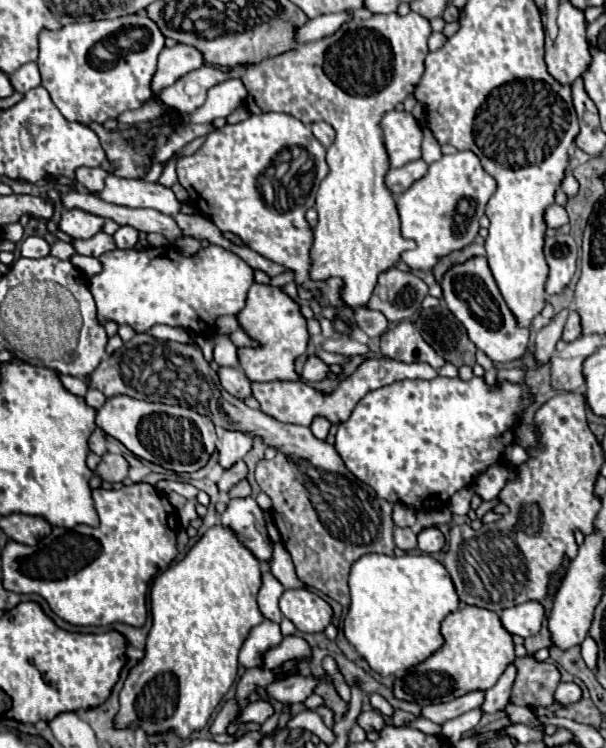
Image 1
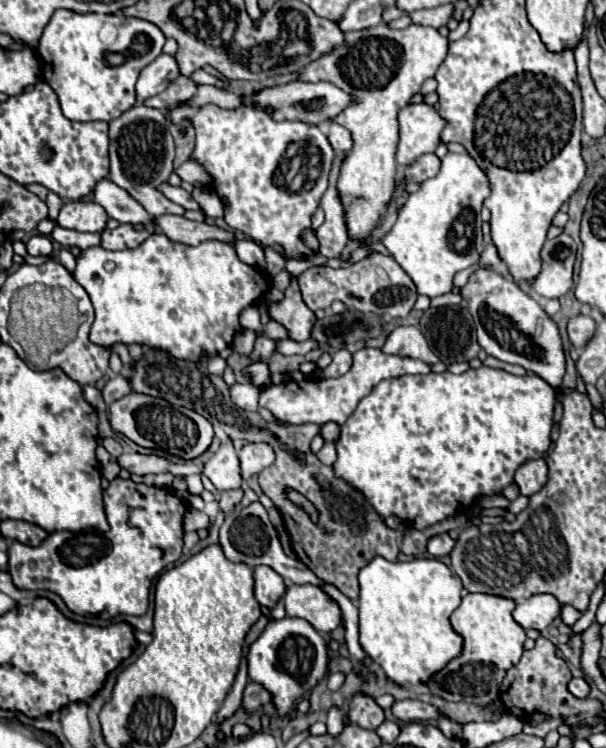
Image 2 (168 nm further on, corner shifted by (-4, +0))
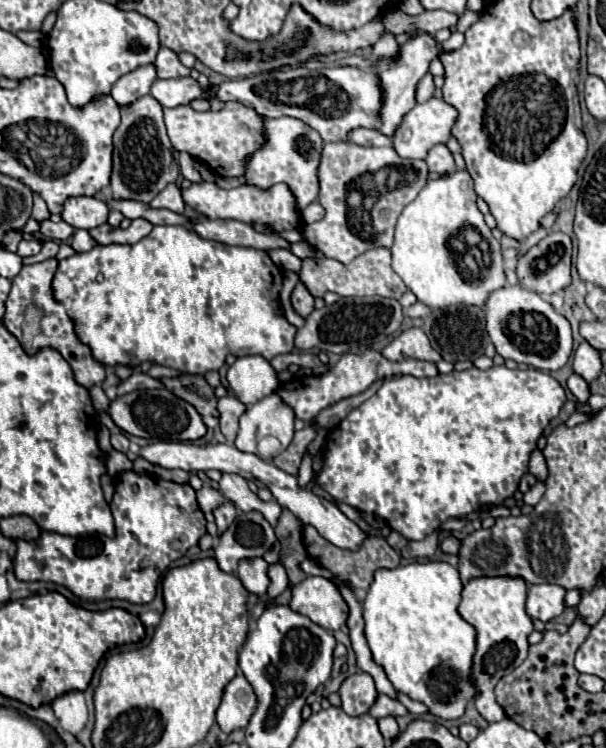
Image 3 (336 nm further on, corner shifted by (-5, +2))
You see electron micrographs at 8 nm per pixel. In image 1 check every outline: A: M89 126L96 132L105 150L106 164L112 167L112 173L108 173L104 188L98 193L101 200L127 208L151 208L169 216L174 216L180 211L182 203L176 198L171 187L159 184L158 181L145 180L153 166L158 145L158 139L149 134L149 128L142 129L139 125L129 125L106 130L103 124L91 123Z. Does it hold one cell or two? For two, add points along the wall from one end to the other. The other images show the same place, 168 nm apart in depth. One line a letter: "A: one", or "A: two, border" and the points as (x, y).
A: two, border (111, 173), (119, 177), (144, 178)

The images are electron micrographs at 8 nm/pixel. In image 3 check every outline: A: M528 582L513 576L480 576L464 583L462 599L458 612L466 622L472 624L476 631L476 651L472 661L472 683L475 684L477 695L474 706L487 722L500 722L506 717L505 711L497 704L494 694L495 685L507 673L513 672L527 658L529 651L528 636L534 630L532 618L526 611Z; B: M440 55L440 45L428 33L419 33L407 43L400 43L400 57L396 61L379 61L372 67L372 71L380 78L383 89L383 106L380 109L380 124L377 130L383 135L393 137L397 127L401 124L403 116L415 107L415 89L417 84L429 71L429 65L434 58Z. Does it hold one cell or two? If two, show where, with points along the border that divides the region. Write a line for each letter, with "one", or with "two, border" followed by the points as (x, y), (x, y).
A: one
B: one

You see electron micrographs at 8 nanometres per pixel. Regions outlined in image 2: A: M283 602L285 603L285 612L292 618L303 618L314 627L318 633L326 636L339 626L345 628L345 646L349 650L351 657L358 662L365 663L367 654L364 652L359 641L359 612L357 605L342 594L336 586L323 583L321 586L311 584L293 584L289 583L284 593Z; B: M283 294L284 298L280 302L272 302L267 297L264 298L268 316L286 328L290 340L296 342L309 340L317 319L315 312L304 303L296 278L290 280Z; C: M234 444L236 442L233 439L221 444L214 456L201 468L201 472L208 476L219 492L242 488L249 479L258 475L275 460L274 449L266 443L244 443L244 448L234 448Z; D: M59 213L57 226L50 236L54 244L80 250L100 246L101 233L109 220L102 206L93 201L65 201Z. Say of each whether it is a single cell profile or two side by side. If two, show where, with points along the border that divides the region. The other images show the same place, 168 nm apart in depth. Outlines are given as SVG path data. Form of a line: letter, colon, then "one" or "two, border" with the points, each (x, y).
A: two, border (318, 587), (338, 606), (342, 616), (342, 625)
B: one
C: two, border (238, 448), (240, 476), (244, 483)
D: two, border (57, 225), (82, 232), (98, 231), (100, 233)

